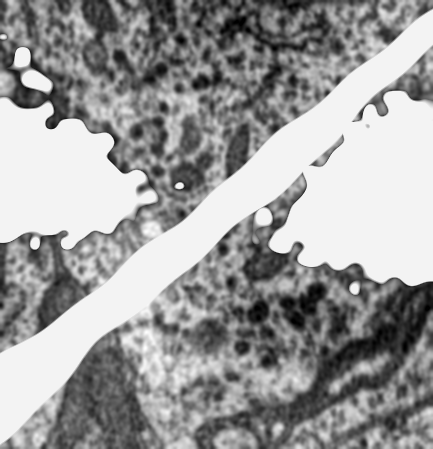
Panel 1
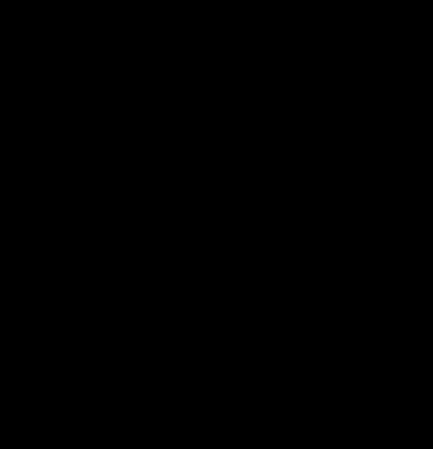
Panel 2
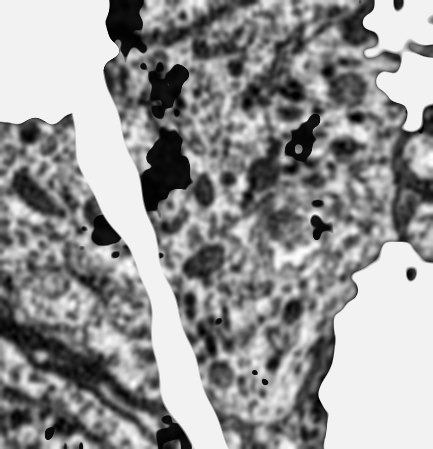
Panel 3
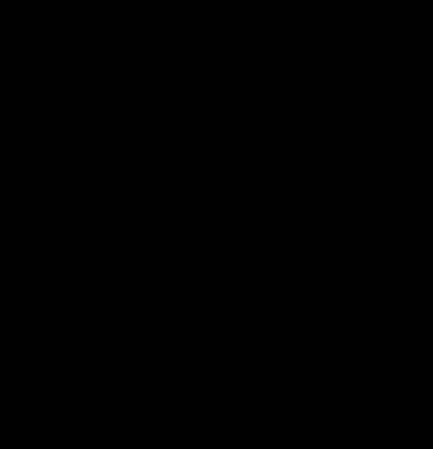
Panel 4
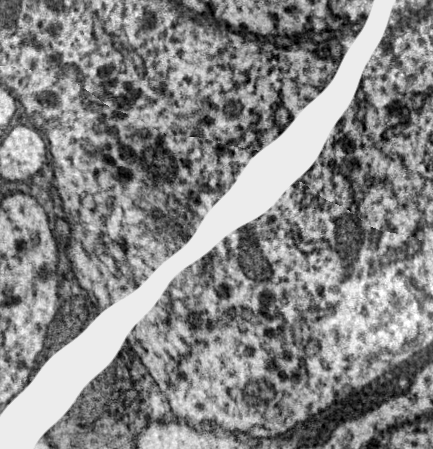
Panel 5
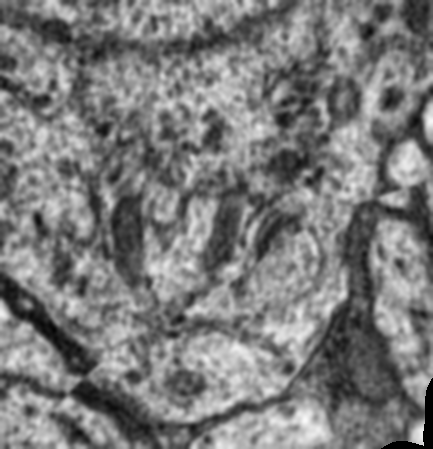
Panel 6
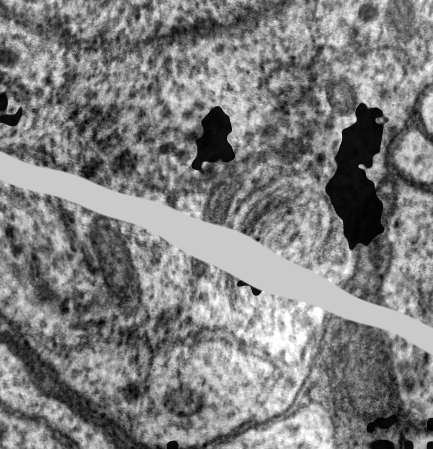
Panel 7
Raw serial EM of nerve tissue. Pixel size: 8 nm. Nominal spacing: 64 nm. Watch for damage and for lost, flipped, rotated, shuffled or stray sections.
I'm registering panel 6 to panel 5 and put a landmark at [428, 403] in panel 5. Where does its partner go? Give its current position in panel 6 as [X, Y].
[51, 378]

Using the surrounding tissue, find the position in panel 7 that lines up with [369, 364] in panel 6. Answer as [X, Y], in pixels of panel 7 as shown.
[367, 377]

